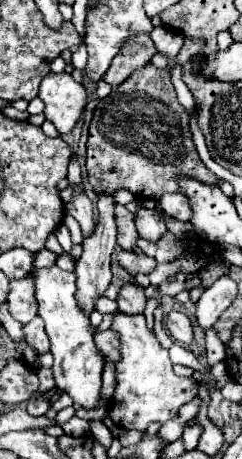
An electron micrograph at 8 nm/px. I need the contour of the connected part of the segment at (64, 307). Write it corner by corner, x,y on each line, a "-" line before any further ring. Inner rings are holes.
42,267
32,269
30,277
34,279
36,287
36,301
38,301
38,315
46,323
46,333
52,343
52,355
54,355
54,379
56,387
64,393
68,393
74,399
76,407
94,411
100,403
100,389
102,389
102,355
98,353
88,317
78,309
78,303
74,299
76,293
76,275
70,271
62,271
58,267

